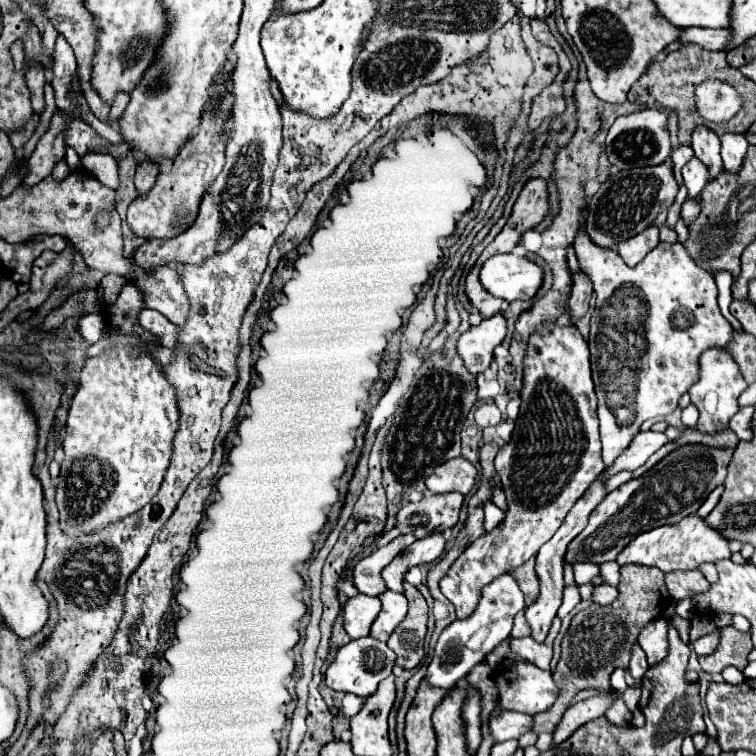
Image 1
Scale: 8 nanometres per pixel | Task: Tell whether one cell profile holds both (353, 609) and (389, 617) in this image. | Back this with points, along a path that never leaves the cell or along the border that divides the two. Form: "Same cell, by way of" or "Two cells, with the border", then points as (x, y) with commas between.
Two cells, with the border (370, 635), (371, 629), (373, 629), (374, 622), (377, 620), (378, 614), (380, 614), (380, 612), (382, 611), (382, 601), (378, 597)

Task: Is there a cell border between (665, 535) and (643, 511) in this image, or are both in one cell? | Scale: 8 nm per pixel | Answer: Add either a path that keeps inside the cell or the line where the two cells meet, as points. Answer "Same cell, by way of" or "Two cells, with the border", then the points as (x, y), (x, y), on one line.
Two cells, with the border (616, 561), (618, 554), (636, 536), (660, 526), (681, 522), (683, 519), (686, 519), (686, 516), (696, 515)

